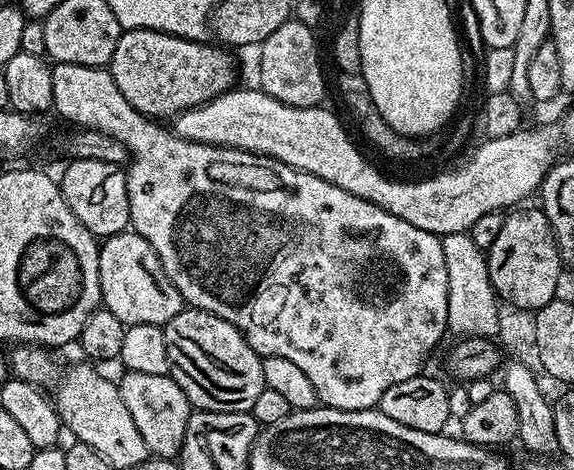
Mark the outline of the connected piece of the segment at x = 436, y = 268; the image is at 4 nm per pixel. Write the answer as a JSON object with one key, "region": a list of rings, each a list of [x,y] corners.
{"region":[[[54,62],[52,66],[52,100],[53,113],[58,113],[74,128],[89,128],[110,134],[126,147],[128,165],[125,167],[126,184],[128,186],[128,212],[133,233],[144,236],[148,244],[160,256],[160,264],[172,280],[172,284],[180,292],[183,303],[187,307],[203,310],[209,314],[228,320],[236,329],[242,331],[246,343],[262,358],[284,356],[284,360],[292,360],[292,364],[304,371],[304,376],[312,380],[312,388],[316,388],[321,405],[331,406],[337,410],[369,410],[377,407],[380,396],[392,388],[392,384],[400,384],[400,380],[412,380],[412,376],[423,373],[426,354],[430,354],[438,346],[438,341],[448,334],[448,275],[444,264],[442,239],[439,235],[429,234],[408,220],[400,220],[400,216],[392,216],[384,212],[376,204],[364,200],[360,196],[352,196],[352,192],[344,192],[344,188],[336,188],[336,184],[328,184],[328,180],[320,180],[320,176],[312,176],[303,170],[292,168],[275,158],[263,154],[253,154],[247,150],[233,150],[227,146],[213,146],[184,140],[173,129],[164,127],[155,119],[147,118],[128,100],[124,100],[124,92],[116,88],[116,80],[109,69],[84,64],[64,64]]]}

